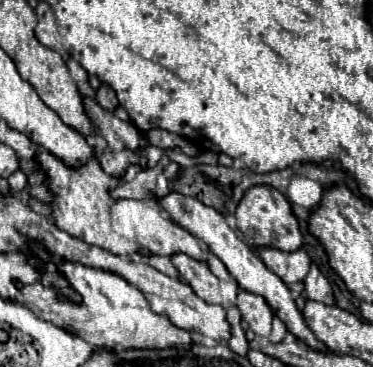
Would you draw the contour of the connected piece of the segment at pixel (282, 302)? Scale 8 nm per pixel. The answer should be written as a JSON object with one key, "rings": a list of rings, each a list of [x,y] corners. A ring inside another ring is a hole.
{"rings":[[[168,193],[166,197],[160,197],[158,203],[160,203],[160,207],[162,207],[164,211],[170,213],[170,217],[172,217],[180,227],[184,227],[186,231],[190,231],[196,239],[200,239],[200,241],[208,247],[208,251],[210,251],[212,255],[216,255],[216,257],[222,261],[222,265],[228,269],[228,273],[236,279],[238,287],[242,287],[242,289],[246,289],[246,291],[250,291],[250,293],[254,293],[254,295],[264,297],[266,303],[272,307],[274,315],[286,325],[286,329],[288,329],[296,339],[300,339],[302,343],[306,343],[306,345],[308,345],[310,349],[314,349],[314,351],[328,351],[328,349],[312,335],[312,331],[310,331],[308,325],[304,323],[304,317],[302,317],[300,309],[296,307],[296,301],[292,299],[290,289],[288,289],[288,287],[264,265],[264,261],[236,235],[236,231],[228,227],[228,223],[226,223],[226,219],[224,219],[222,213],[218,213],[214,207],[208,207],[208,205],[200,203],[198,199],[184,197],[184,195],[180,195],[180,193]]]}

